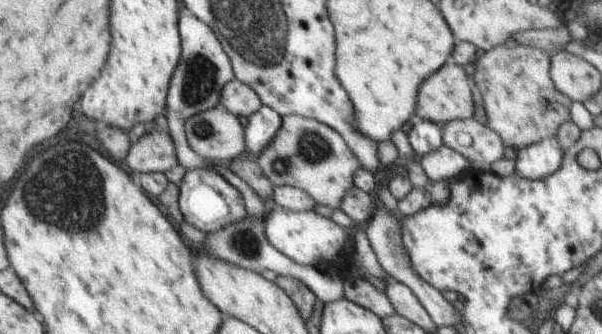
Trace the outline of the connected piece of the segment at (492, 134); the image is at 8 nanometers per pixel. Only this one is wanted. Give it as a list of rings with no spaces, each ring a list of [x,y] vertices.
[[[473,118],[442,125],[442,141],[443,145],[474,163],[473,169],[482,169],[484,173],[491,170],[492,163],[504,157],[506,149],[494,129]]]

